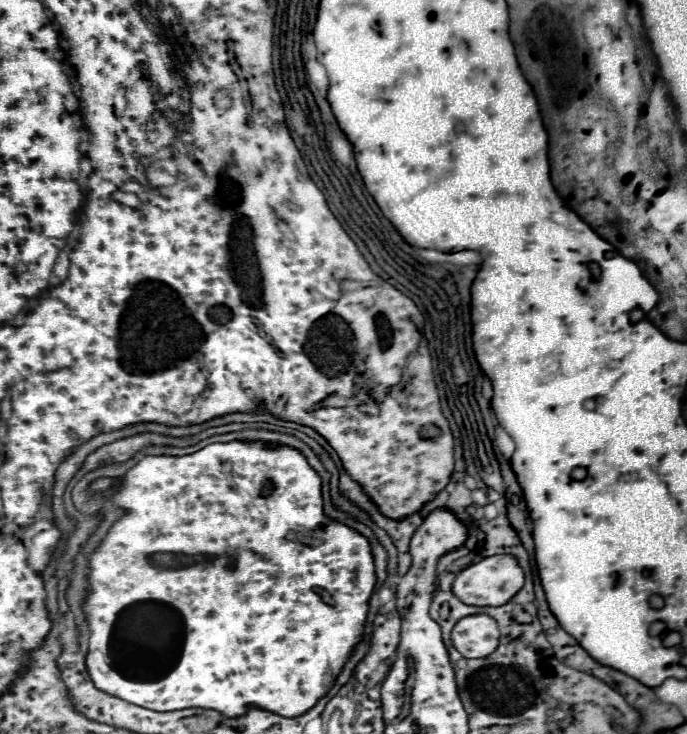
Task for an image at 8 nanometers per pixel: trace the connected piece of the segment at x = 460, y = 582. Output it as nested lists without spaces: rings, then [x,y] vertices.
[[[491,556],[485,558],[469,568],[465,568],[461,574],[457,574],[455,582],[453,582],[453,594],[465,602],[465,604],[473,604],[473,606],[501,606],[505,602],[509,602],[517,590],[523,586],[523,570],[517,564],[517,560],[513,556]]]

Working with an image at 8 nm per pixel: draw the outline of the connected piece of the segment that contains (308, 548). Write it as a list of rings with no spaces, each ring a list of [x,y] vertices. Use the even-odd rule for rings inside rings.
[[[229,442],[209,444],[203,450],[181,458],[147,456],[123,478],[121,492],[115,498],[115,506],[125,508],[129,512],[113,524],[103,544],[91,556],[91,596],[83,606],[93,630],[89,640],[87,670],[93,684],[99,690],[157,712],[179,708],[211,708],[229,718],[245,714],[249,706],[265,708],[281,716],[299,716],[313,708],[323,694],[327,694],[337,674],[341,672],[345,660],[351,656],[353,646],[361,640],[363,622],[367,618],[369,608],[367,602],[375,586],[375,570],[367,540],[355,530],[339,522],[327,522],[323,518],[321,478],[307,464],[301,452],[289,446],[269,450],[261,442]],[[155,554],[197,558],[195,562],[187,562],[187,566],[179,566],[179,562],[175,562],[175,566],[155,566],[151,564],[151,556]],[[323,590],[331,594],[331,604],[323,602]]]

